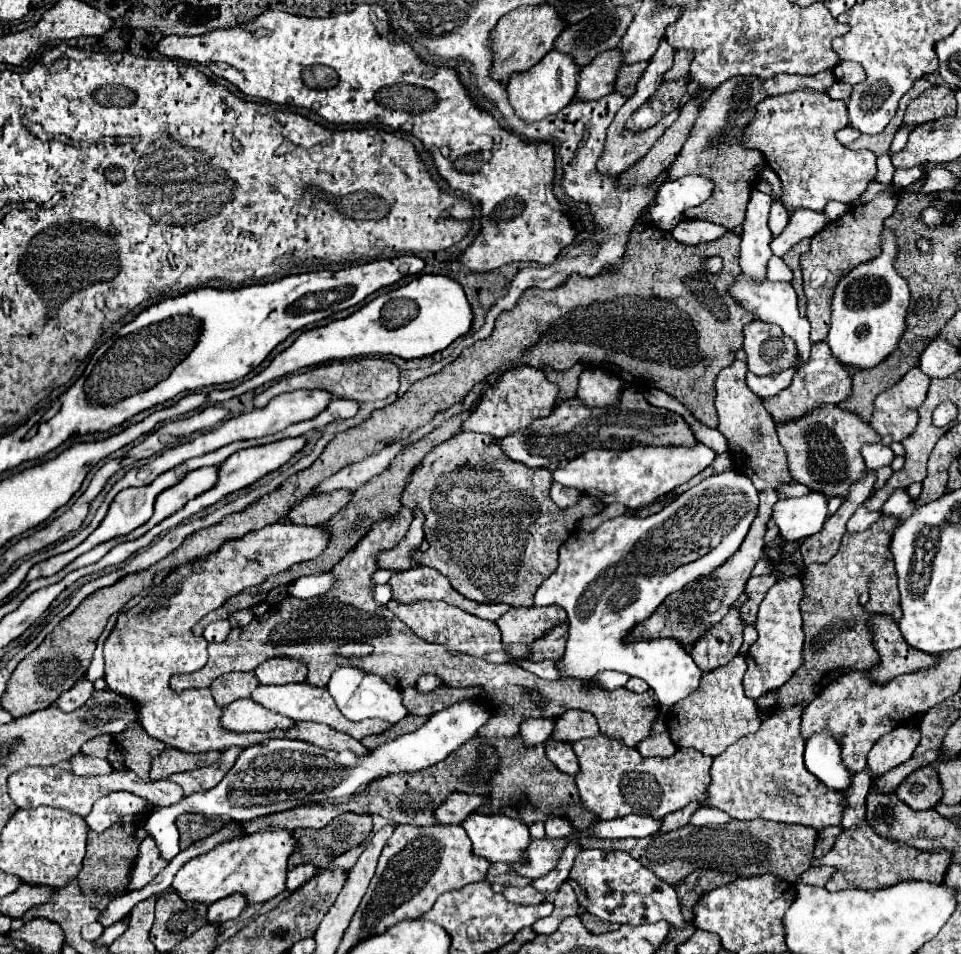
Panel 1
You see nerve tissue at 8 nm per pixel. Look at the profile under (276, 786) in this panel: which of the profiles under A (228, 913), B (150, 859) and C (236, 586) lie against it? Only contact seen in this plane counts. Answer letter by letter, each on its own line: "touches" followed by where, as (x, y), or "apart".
A: apart
B: touches (158, 849)
C: touches (311, 743)

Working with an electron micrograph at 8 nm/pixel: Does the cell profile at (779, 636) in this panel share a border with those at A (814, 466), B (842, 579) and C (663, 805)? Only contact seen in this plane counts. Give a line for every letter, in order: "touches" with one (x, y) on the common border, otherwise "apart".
A: apart
B: touches (802, 643)
C: apart

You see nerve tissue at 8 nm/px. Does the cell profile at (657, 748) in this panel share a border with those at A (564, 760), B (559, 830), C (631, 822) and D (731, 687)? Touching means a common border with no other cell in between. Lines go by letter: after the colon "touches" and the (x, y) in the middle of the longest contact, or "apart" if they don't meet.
A: apart
B: apart
C: apart
D: touches (672, 739)

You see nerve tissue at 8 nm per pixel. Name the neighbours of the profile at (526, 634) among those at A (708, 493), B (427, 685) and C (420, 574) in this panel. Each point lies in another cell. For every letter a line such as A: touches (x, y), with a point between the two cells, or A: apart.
A: touches (557, 605)
B: apart
C: touches (502, 614)

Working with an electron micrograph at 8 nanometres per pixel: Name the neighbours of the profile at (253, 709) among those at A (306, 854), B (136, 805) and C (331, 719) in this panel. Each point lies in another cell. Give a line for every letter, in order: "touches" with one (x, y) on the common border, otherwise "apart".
A: apart
B: apart
C: touches (272, 710)

